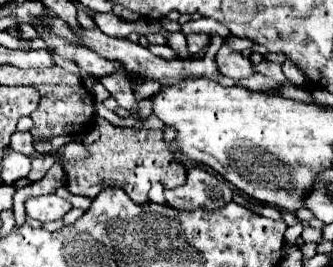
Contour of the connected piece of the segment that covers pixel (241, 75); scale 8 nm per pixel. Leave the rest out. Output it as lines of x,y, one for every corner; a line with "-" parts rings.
222,46
216,54
216,62
218,62
218,70
232,78
232,80
244,80
244,78
250,78
256,74
254,70
254,64
250,58
242,56
240,52
234,52
230,50
228,46

